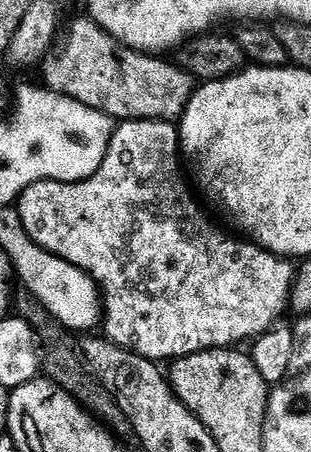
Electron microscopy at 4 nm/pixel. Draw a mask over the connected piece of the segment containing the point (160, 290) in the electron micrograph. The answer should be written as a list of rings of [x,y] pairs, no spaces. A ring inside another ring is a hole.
[[[171,119],[126,120],[115,125],[112,141],[108,144],[108,154],[102,162],[100,171],[94,173],[89,180],[78,181],[77,184],[63,184],[57,180],[39,180],[37,184],[31,184],[18,201],[20,217],[26,221],[32,237],[43,248],[53,252],[56,256],[61,256],[66,262],[78,266],[90,276],[96,272],[96,216],[127,217],[128,204],[132,204],[132,196],[144,196],[144,224],[129,224],[127,227],[119,227],[120,232],[108,232],[108,252],[112,252],[112,256],[108,256],[108,280],[112,280],[112,288],[108,288],[108,291],[102,294],[102,329],[104,328],[103,335],[118,346],[122,346],[142,358],[157,362],[171,362],[195,352],[204,352],[207,348],[240,346],[243,345],[240,344],[243,340],[249,339],[248,341],[251,341],[267,332],[279,321],[276,319],[283,314],[284,308],[286,312],[289,307],[290,293],[294,287],[294,266],[292,270],[293,261],[291,259],[269,252],[267,248],[251,239],[239,240],[238,237],[223,232],[208,217],[207,210],[196,201],[196,196],[192,193],[187,178],[184,177],[184,164],[180,161],[180,156],[182,157],[180,130]]]

